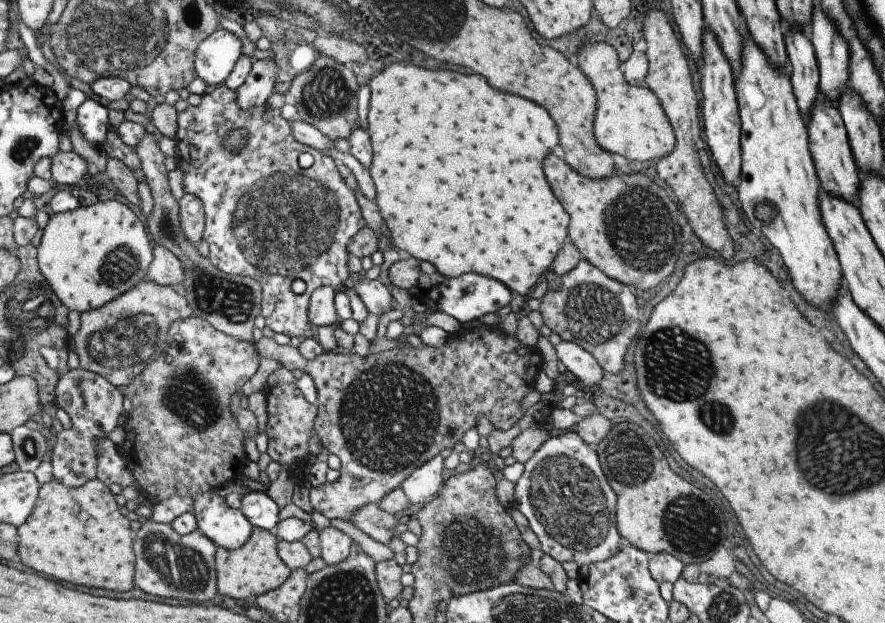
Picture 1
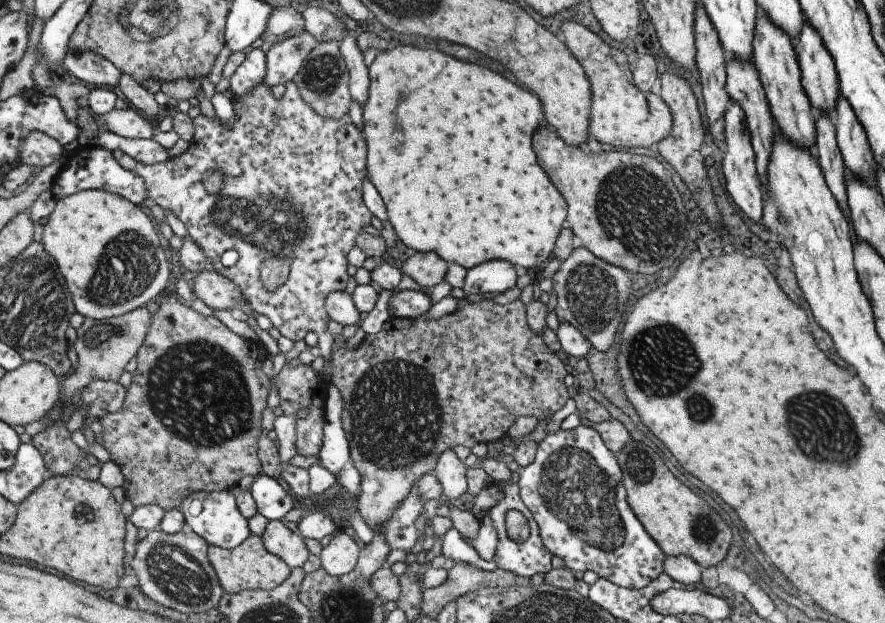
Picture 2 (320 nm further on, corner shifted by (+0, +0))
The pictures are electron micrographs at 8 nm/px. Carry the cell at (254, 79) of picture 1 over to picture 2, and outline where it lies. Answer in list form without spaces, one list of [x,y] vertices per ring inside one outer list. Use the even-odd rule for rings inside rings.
[[[299,32],[297,36],[275,42],[265,54],[265,76],[263,84],[267,87],[285,85],[292,81],[305,56],[314,48],[313,36]]]

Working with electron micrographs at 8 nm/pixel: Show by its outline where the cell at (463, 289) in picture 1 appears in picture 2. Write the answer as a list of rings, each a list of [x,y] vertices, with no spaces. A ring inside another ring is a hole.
[[[490,260],[467,269],[461,290],[465,294],[499,294],[510,290],[516,284],[517,274],[509,262]]]

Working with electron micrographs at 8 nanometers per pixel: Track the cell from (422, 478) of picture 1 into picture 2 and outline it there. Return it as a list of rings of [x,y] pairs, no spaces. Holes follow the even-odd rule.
[[[451,449],[445,450],[431,470],[431,474],[437,478],[441,488],[441,495],[447,500],[453,501],[466,493],[466,479],[463,461],[459,461]]]

